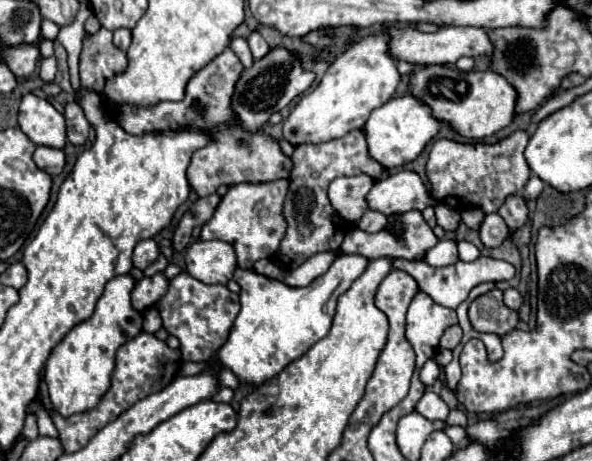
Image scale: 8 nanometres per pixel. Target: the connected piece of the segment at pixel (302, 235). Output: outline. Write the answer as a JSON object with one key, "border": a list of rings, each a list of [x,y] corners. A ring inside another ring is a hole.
{"border":[[[353,129],[345,137],[325,143],[297,145],[295,153],[291,155],[291,161],[293,169],[289,175],[289,193],[283,203],[283,217],[287,221],[287,231],[277,251],[279,263],[289,271],[297,269],[305,259],[309,259],[319,251],[335,251],[345,237],[343,219],[331,207],[327,197],[327,187],[335,177],[367,173],[373,179],[383,179],[387,175],[387,169],[379,165],[375,159],[371,159],[365,133],[361,129]]]}

